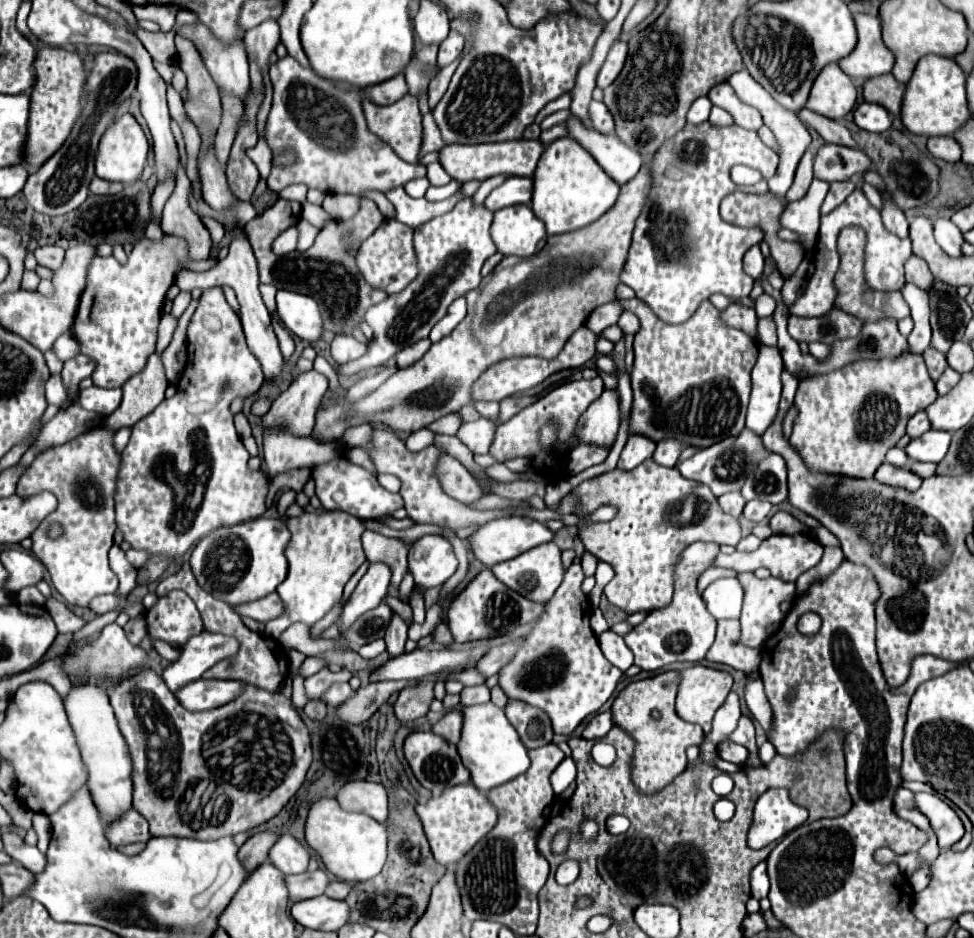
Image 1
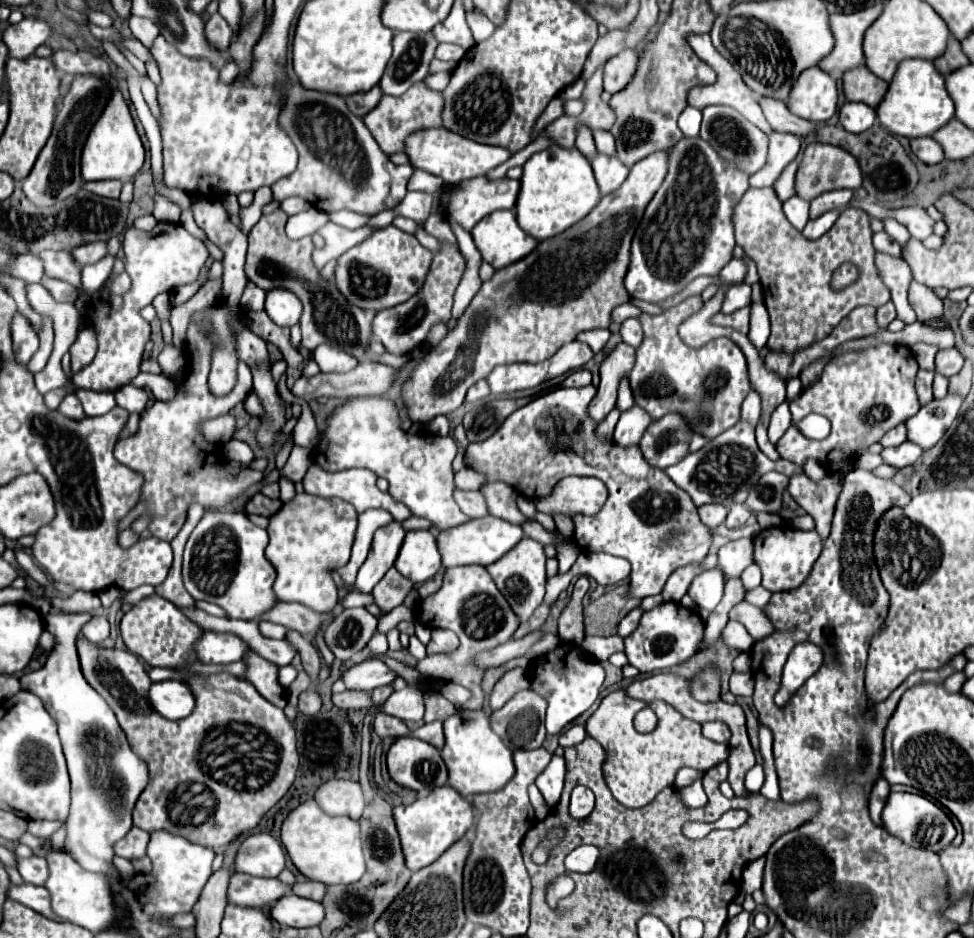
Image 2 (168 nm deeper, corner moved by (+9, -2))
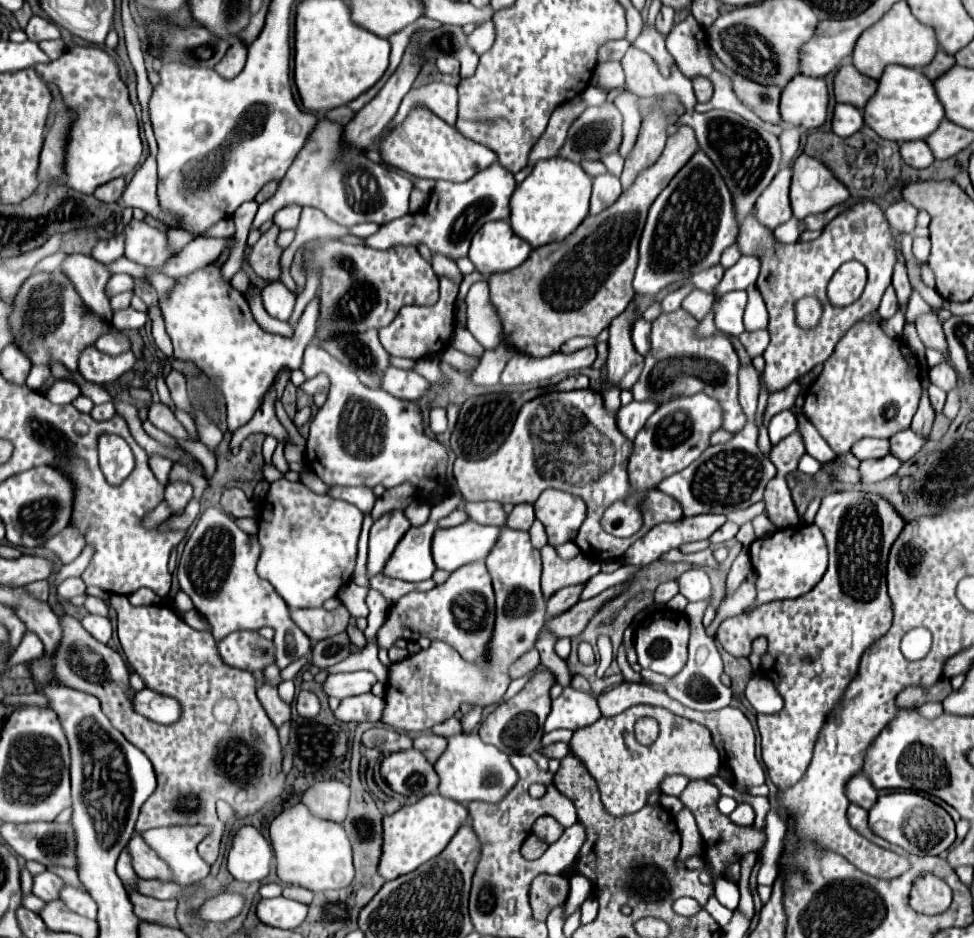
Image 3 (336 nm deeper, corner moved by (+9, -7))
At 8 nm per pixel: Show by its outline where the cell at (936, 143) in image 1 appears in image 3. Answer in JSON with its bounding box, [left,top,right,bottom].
[900,141,934,169]

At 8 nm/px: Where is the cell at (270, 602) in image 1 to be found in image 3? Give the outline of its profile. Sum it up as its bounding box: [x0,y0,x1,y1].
[290,607,350,643]

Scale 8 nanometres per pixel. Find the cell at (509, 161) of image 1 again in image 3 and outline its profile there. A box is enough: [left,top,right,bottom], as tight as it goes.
[380,107,498,183]

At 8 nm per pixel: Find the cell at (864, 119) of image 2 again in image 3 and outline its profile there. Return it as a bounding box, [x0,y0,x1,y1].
[832,105,864,137]

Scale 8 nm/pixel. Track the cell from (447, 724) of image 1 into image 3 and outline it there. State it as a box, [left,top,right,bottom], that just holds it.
[414,733,446,763]

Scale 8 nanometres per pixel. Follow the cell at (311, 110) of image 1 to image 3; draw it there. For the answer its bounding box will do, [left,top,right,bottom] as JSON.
[254,113,412,227]

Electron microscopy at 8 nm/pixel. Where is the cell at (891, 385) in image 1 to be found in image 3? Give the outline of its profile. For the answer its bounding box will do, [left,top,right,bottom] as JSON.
[802,323,920,455]

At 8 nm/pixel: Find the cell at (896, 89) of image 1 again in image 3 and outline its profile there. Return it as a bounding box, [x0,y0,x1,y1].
[834,63,878,109]

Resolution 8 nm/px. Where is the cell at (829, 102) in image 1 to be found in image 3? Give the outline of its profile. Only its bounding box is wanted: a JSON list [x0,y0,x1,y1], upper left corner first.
[780,75,828,129]

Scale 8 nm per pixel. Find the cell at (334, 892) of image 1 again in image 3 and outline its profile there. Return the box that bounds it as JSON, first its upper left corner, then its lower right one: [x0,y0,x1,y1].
[282,887,314,905]

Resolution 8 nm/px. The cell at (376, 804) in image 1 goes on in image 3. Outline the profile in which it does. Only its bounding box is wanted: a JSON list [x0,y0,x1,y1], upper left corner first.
[302,781,350,823]

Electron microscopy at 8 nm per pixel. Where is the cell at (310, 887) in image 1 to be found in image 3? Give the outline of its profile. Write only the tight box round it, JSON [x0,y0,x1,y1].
[200,893,246,921]

